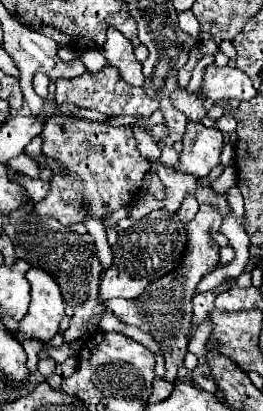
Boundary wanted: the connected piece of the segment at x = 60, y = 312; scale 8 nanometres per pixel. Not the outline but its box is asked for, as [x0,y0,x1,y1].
[19,267,65,343]

